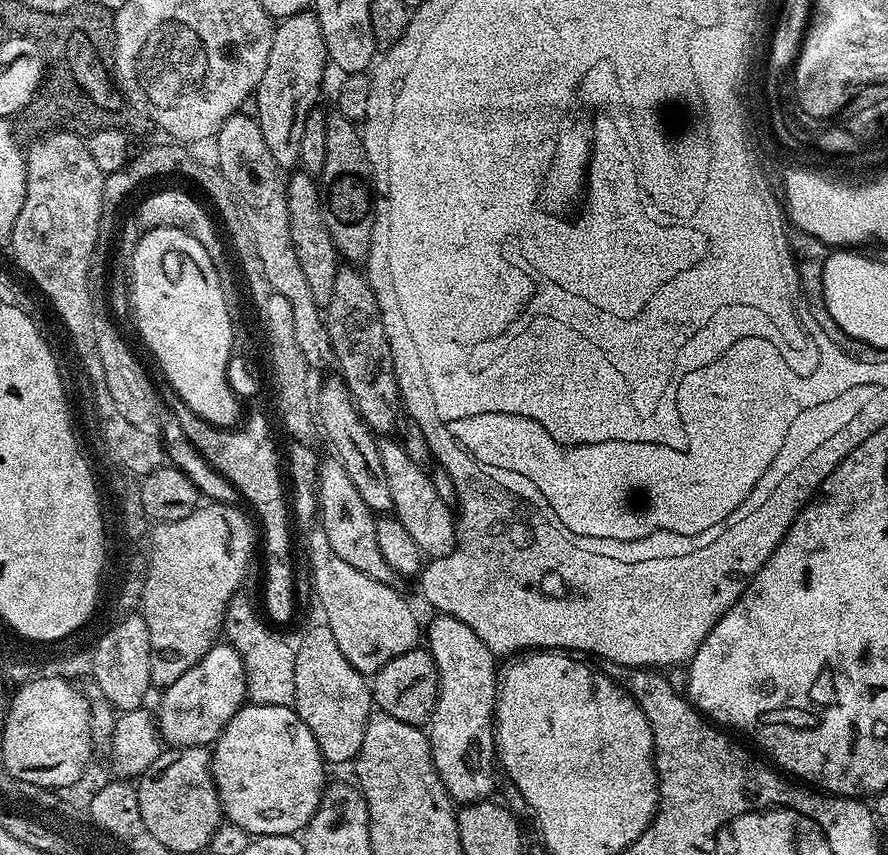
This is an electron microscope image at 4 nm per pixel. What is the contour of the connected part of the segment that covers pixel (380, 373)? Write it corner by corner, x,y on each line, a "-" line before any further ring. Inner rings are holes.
355,267
336,269
334,291
322,312
324,325
330,334
334,364
340,367
338,375
348,387
358,414
373,433
392,434
396,419
402,416
402,401
390,354
389,329
384,328
384,316
380,313
381,297
368,284
367,275
352,268

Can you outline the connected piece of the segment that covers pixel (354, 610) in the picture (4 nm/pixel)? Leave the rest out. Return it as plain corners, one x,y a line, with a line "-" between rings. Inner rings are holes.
317,526
307,533
308,540
308,564
312,567
312,588
316,591
316,600
324,611
323,623
327,624
330,634
334,634
338,641
338,650
346,654
350,666
354,666
359,672
375,674
386,662
398,658
398,654
406,654
412,648
417,647
419,638
422,636
422,624
416,621
412,608
399,596
397,590
391,584
383,584
366,574
362,570
354,570
354,566
342,562
334,550
330,550
328,539
323,528

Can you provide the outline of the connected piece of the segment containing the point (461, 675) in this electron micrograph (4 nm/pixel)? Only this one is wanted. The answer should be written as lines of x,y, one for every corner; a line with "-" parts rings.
433,615
432,625
426,628
426,647
432,653
438,678
440,679
440,697
432,711
428,740
432,743
432,761
440,775
440,781
453,801
461,805
471,805
479,801
487,801
492,796
492,787
498,776
498,753
496,751
496,733
494,717
496,714
496,697
498,695
498,672
496,676
497,657
466,626
460,616

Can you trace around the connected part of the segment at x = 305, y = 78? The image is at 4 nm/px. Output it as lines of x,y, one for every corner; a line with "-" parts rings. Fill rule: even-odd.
305,10
293,16
283,17
275,25
272,34
272,45
270,46
270,58
266,62
266,69
263,70
259,86
254,93
254,104
256,100
256,119
259,122
259,129
265,139
266,146
270,149
270,154
278,162
282,170
293,169
300,159
298,154
301,146
303,127
306,118
317,105
317,100
324,78
324,67
329,67
330,61
328,51
322,38
322,26
318,22
315,11

